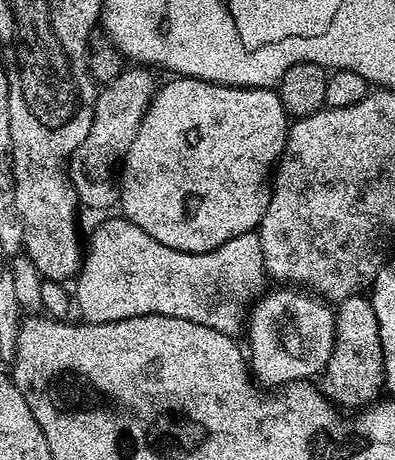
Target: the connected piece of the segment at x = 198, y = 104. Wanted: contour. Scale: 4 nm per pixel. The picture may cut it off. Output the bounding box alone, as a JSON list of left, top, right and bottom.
[117,76,289,253]

